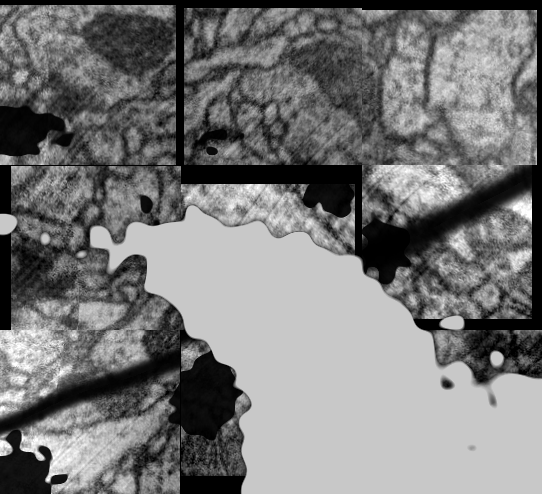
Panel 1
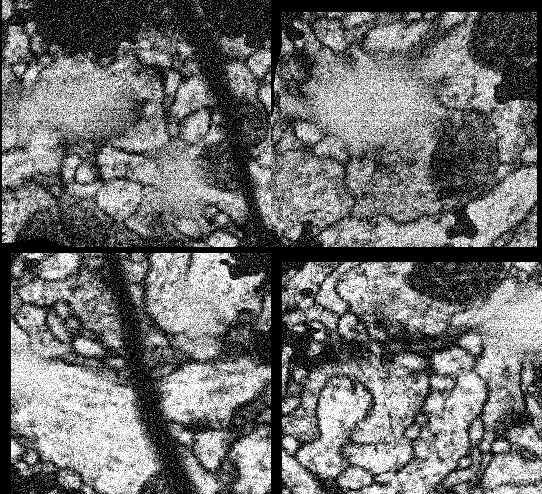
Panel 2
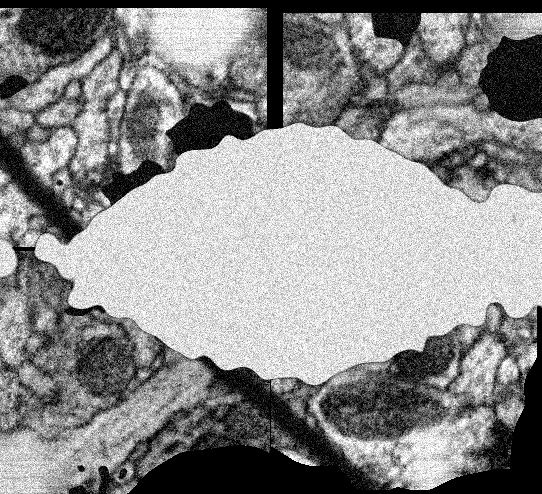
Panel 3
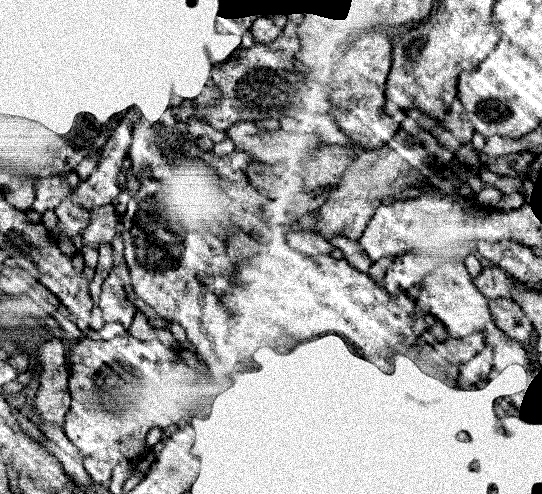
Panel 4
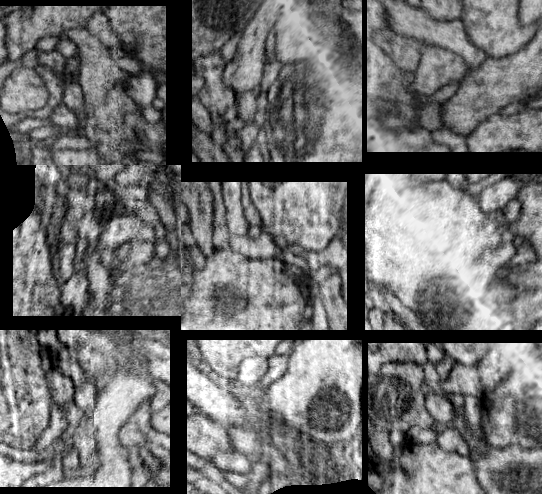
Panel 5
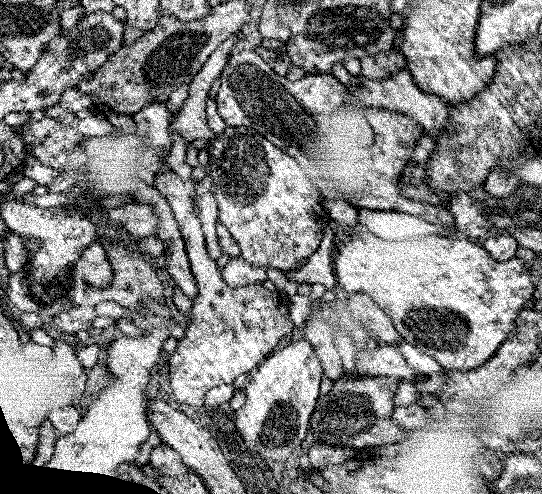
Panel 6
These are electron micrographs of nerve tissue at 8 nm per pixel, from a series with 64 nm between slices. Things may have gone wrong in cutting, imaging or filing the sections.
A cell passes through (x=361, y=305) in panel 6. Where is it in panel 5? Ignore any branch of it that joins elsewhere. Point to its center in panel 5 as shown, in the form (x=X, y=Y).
(x=409, y=319)

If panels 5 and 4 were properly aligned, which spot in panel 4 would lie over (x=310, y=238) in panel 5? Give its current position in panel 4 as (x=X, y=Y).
(x=199, y=322)

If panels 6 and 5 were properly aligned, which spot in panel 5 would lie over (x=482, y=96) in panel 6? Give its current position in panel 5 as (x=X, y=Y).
(x=522, y=49)

